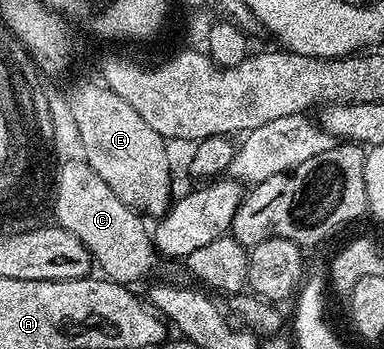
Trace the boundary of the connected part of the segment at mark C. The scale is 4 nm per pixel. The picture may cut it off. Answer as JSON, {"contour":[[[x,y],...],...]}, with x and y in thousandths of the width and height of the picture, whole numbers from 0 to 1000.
{"contour":[[[172,456],[159,490],[159,556],[133,607],[138,619],[148,616],[146,639],[156,650],[195,670],[195,682],[227,705],[245,759],[255,771],[263,765],[273,777],[266,782],[305,814],[349,817],[352,802],[393,788],[414,748],[396,673],[383,653],[378,665],[380,633],[320,582],[299,544],[289,544],[289,533],[279,533],[219,456]]]}

